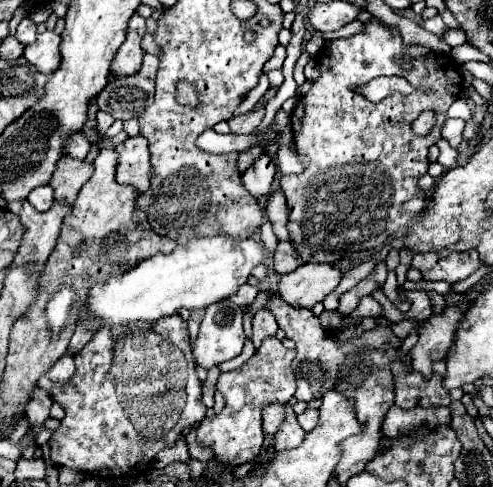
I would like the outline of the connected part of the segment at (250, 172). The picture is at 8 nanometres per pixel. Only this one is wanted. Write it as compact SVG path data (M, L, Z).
M261 154L243 174L243 186L251 192L253 198L265 200L271 194L271 184L275 178L275 162L269 154Z

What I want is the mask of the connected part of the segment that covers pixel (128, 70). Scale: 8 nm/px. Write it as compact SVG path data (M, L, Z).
M133 14L127 30L127 40L119 48L113 64L111 64L111 74L113 76L131 76L139 72L143 64L145 50L141 48L141 38L145 36L145 18L139 14Z

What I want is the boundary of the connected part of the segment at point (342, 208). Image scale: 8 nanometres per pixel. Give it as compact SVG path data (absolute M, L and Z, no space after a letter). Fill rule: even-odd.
M371 18L369 22L365 22L359 34L327 42L321 54L317 56L317 64L321 70L319 80L315 80L311 90L299 98L297 108L291 114L291 128L293 128L293 140L297 152L309 158L309 166L301 174L281 176L281 188L287 196L287 208L289 208L287 230L293 248L299 252L301 264L309 264L309 262L337 264L339 260L343 260L343 256L349 256L351 252L373 250L381 246L389 236L397 232L401 234L403 228L415 222L415 218L421 214L427 194L417 186L417 180L423 174L427 174L429 168L427 148L443 138L441 126L447 120L449 106L461 94L463 76L461 76L461 66L451 56L437 54L423 46L415 46L413 50L403 48L399 30L395 26L383 24L379 18ZM399 52L411 52L411 56L415 58L411 72L401 70L393 62L393 54ZM379 76L403 76L413 86L431 88L431 94L413 92L405 96L395 92L389 98L375 104L369 102L363 94L349 90L349 86L363 86ZM423 110L433 110L439 118L433 132L425 138L415 136L411 132L411 124L419 118Z

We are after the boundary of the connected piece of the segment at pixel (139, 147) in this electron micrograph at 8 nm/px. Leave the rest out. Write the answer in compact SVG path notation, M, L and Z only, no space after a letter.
M143 136L127 138L115 146L117 150L117 170L115 180L119 184L131 184L137 194L143 194L149 188L151 180L151 162L149 148Z

